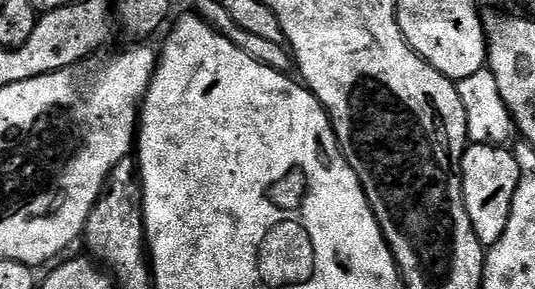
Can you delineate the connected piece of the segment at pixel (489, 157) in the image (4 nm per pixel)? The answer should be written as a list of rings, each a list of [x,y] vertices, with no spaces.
[[[469,144],[460,160],[460,178],[464,188],[464,206],[466,215],[470,215],[470,223],[474,227],[474,235],[478,235],[480,244],[491,247],[502,239],[502,231],[506,231],[506,223],[510,223],[510,203],[514,203],[514,191],[518,191],[518,159],[511,148],[502,145]]]

